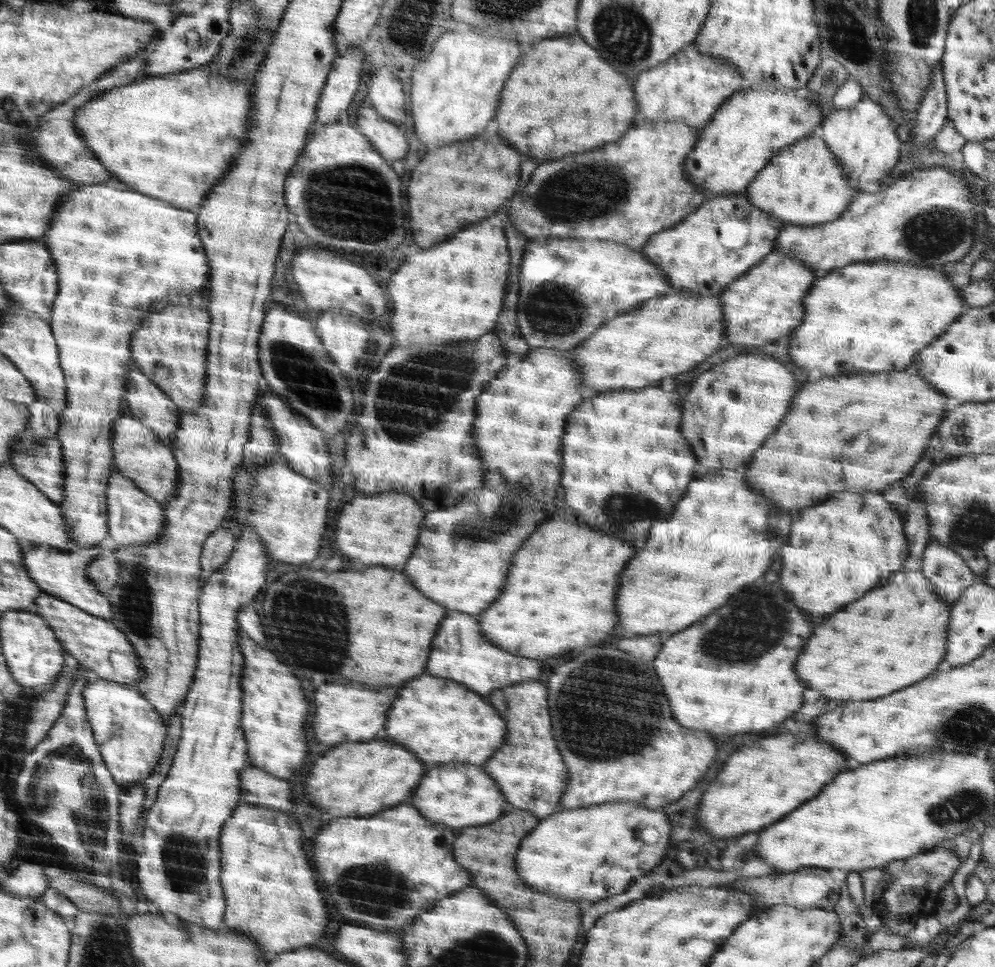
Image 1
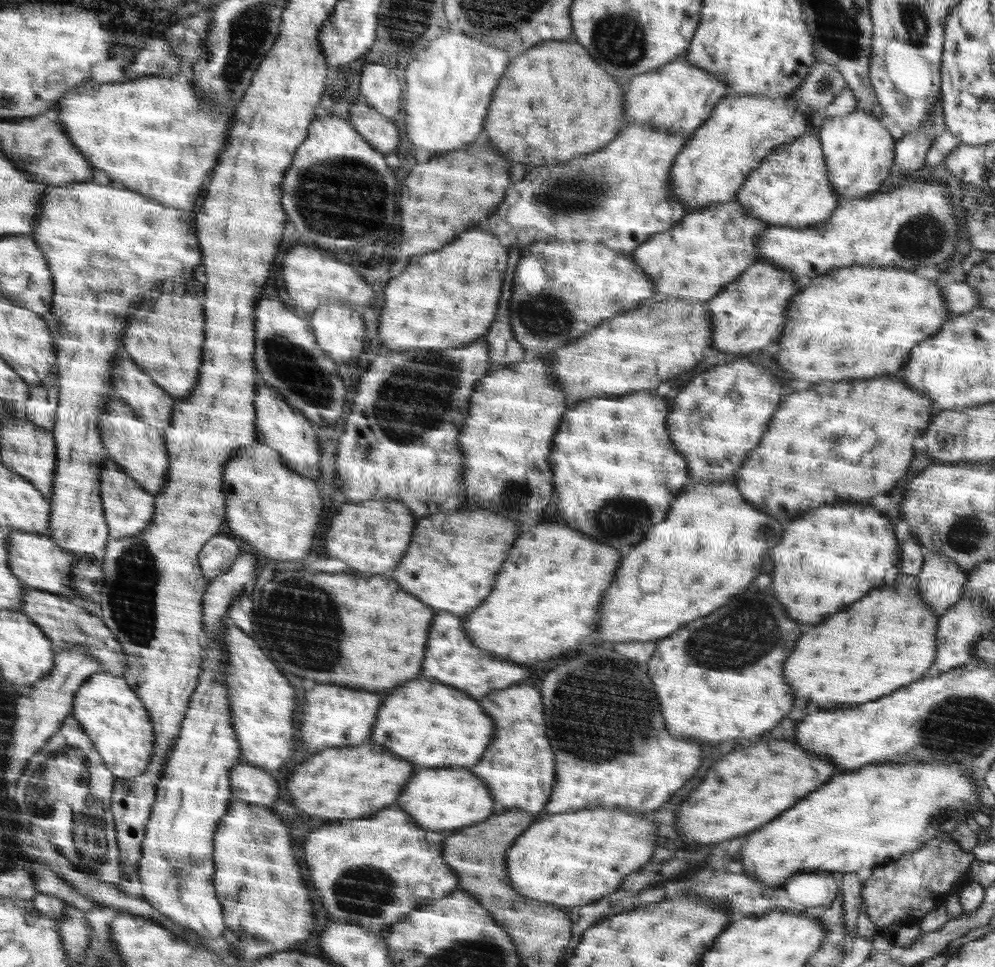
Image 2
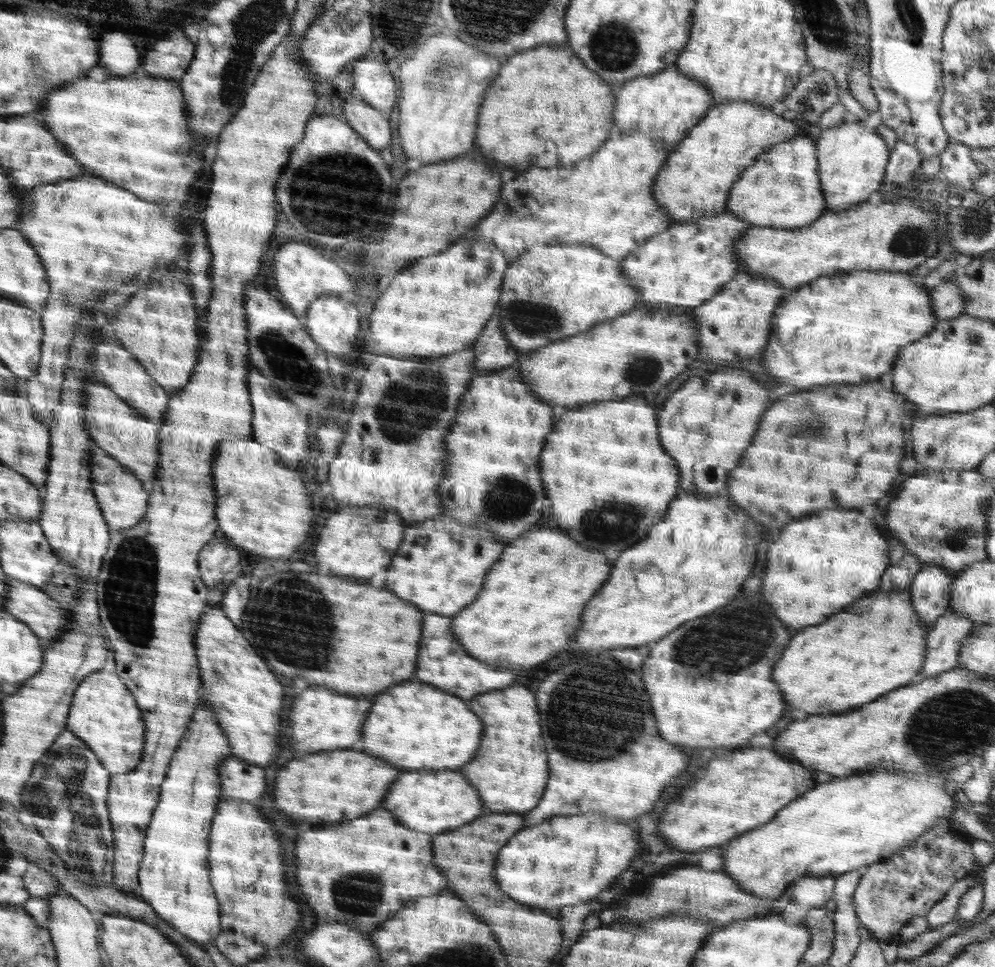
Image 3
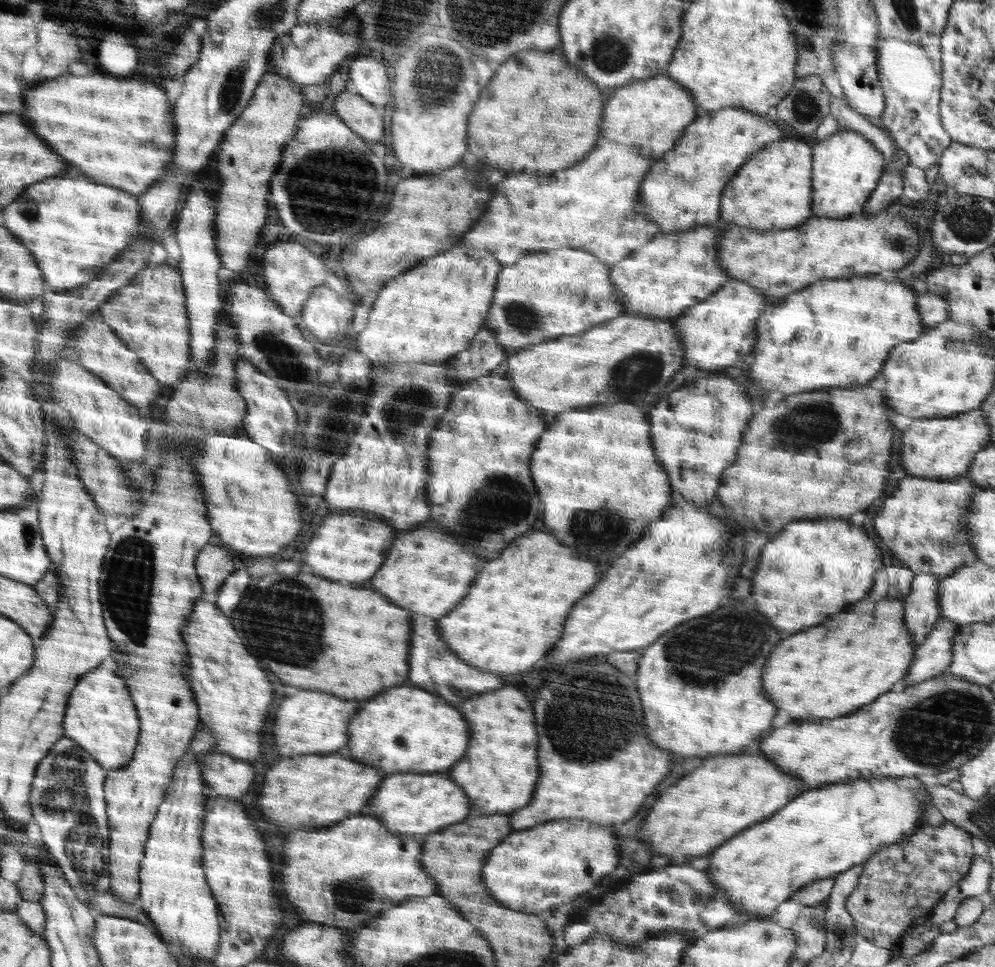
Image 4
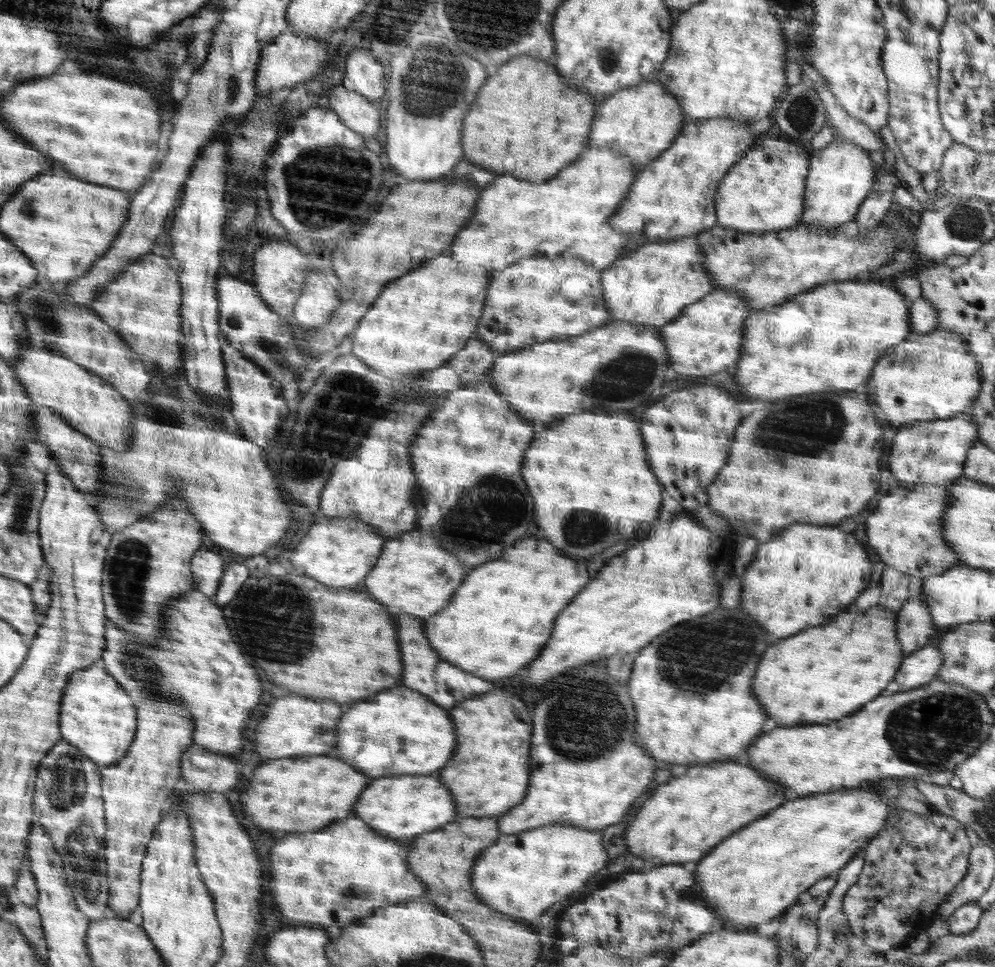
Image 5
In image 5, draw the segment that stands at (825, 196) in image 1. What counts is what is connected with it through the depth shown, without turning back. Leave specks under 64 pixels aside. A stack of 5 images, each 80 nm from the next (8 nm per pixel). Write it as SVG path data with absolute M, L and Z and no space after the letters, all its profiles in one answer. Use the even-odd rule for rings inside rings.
M762 137L756 146L730 168L723 178L716 194L717 224L748 233L764 233L789 229L800 222L806 200L806 180L808 178L808 152L797 143Z

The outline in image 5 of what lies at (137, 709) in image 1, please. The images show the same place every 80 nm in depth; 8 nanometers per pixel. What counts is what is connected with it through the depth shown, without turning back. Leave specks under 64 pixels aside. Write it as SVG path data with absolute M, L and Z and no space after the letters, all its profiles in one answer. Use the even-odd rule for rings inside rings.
M102 660L74 674L70 690L66 690L66 706L62 706L61 740L78 747L104 768L118 762L129 749L137 729L137 707L119 682L109 674Z

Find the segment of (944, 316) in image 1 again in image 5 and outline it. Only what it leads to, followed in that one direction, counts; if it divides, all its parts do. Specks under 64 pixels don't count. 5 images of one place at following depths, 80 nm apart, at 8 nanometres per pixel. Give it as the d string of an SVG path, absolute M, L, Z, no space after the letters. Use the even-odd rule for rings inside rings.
M865 277L852 281L825 283L805 293L800 293L796 297L792 296L784 304L776 305L775 308L767 312L757 312L750 314L744 324L744 350L742 350L741 360L733 367L734 382L738 386L740 396L750 398L762 398L762 400L774 400L774 398L788 398L796 394L812 394L812 392L830 392L830 386L834 392L846 392L846 390L862 390L869 378L872 376L874 366L885 354L885 350L894 347L899 342L911 338L911 328L909 328L909 308L904 304L904 297L894 288L892 284L885 284L867 280Z

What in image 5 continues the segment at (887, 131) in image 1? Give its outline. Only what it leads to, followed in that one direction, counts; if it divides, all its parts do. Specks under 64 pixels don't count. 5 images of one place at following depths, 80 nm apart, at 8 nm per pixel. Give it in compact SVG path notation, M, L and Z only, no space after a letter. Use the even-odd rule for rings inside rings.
M845 138L833 139L826 148L814 150L806 180L805 210L798 224L836 228L854 221L859 206L876 180L873 170L869 151Z

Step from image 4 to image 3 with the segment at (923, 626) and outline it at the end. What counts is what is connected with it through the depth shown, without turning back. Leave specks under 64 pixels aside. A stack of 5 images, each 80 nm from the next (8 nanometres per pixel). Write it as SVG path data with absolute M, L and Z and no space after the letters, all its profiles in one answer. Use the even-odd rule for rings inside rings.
M935 564L922 567L914 575L909 590L913 609L928 630L948 610L950 587L956 577Z

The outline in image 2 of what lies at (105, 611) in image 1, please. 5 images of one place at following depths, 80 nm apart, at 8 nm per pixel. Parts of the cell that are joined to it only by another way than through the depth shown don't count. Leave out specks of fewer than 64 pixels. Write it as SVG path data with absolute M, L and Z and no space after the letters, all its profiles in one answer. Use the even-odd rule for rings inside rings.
M8 530L9 533L9 569L13 571L28 587L34 587L41 591L48 591L57 595L62 595L85 608L90 613L96 614L101 611L101 606L97 604L97 597L87 598L75 590L70 590L72 585L71 572L73 564L78 561L73 553L62 550L50 537L44 533L29 533L21 530Z

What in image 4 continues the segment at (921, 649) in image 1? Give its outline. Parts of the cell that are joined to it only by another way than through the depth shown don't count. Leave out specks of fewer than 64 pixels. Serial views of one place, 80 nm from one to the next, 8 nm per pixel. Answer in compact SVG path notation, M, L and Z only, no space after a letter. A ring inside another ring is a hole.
M887 597L878 601L859 600L850 612L838 614L838 618L832 618L814 630L806 630L782 640L782 646L778 646L778 650L770 654L770 662L766 662L766 678L762 678L762 686L766 694L774 698L774 704L788 712L794 720L838 718L842 714L854 713L890 691L898 680L904 678L914 653L916 645L905 627L903 600Z

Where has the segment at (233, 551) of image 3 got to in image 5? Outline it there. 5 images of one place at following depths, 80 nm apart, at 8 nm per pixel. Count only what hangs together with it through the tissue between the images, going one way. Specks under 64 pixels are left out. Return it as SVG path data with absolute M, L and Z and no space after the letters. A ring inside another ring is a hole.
M202 548L192 558L191 570L196 581L196 590L202 594L214 596L220 588L226 563L214 548Z

